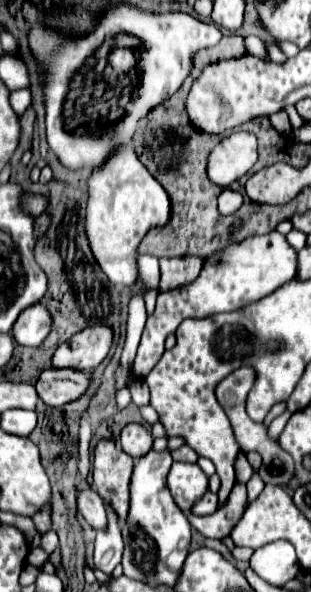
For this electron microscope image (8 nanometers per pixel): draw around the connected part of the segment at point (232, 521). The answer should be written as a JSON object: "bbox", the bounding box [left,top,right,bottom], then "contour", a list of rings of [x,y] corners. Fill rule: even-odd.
{"bbox":[188,484,247,540],"contour":[[[245,484],[234,485],[226,504],[216,510],[214,514],[194,516],[188,514],[190,524],[204,536],[214,540],[224,540],[234,530],[234,526],[241,520],[247,504],[247,489]]]}

